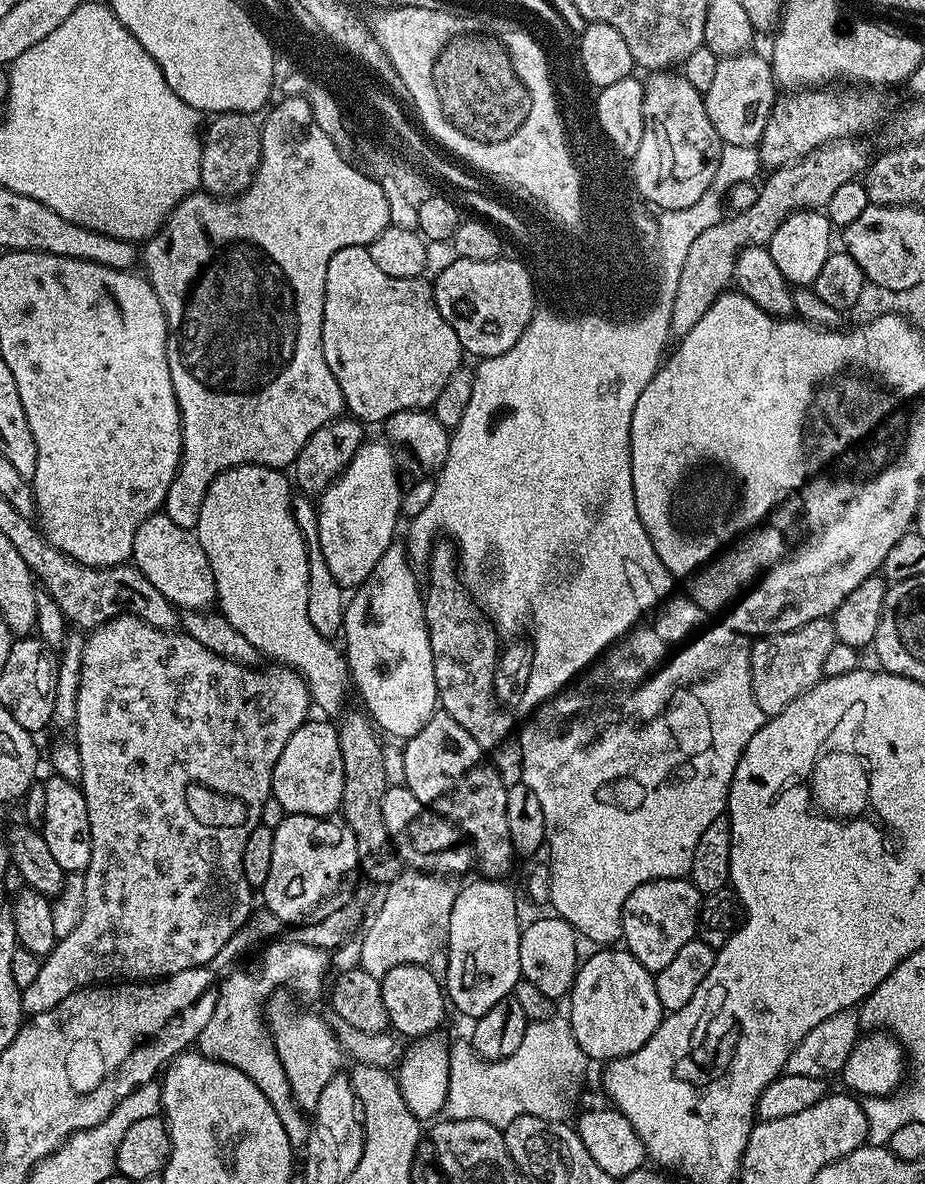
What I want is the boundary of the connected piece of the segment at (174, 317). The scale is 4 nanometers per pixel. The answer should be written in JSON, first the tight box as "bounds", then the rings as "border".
{"bounds":[142,96,392,530],"border":[[[284,96],[278,100],[267,109],[264,116],[260,171],[252,179],[252,185],[239,196],[231,198],[209,196],[203,190],[187,196],[169,214],[163,226],[156,231],[156,235],[148,237],[142,248],[142,268],[144,264],[146,279],[151,284],[154,294],[158,294],[162,310],[168,315],[170,382],[174,386],[174,394],[180,407],[182,430],[180,469],[176,471],[174,482],[170,482],[163,511],[174,522],[178,522],[178,526],[189,530],[196,527],[196,519],[206,498],[206,490],[210,482],[214,482],[216,475],[239,464],[261,464],[267,468],[287,469],[287,464],[288,467],[295,465],[296,455],[300,453],[302,446],[306,446],[310,434],[337,419],[345,411],[344,395],[334,374],[330,374],[330,366],[326,366],[326,354],[322,350],[326,266],[330,266],[330,258],[338,254],[338,250],[355,244],[367,246],[374,238],[378,238],[378,234],[382,234],[382,230],[386,230],[392,224],[388,199],[379,179],[373,179],[363,171],[360,173],[351,159],[333,151],[333,143],[326,130],[322,130],[322,126],[314,122],[310,102],[306,102],[306,98],[301,96]]]}

